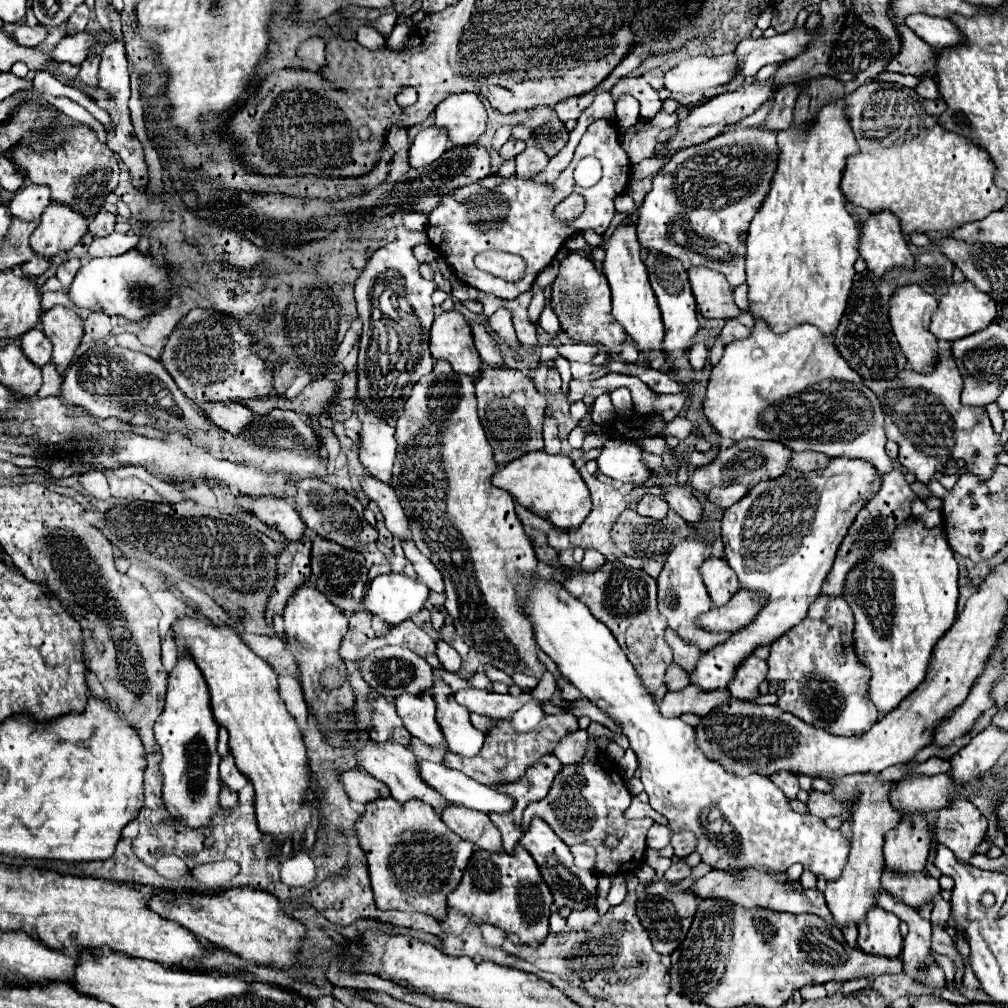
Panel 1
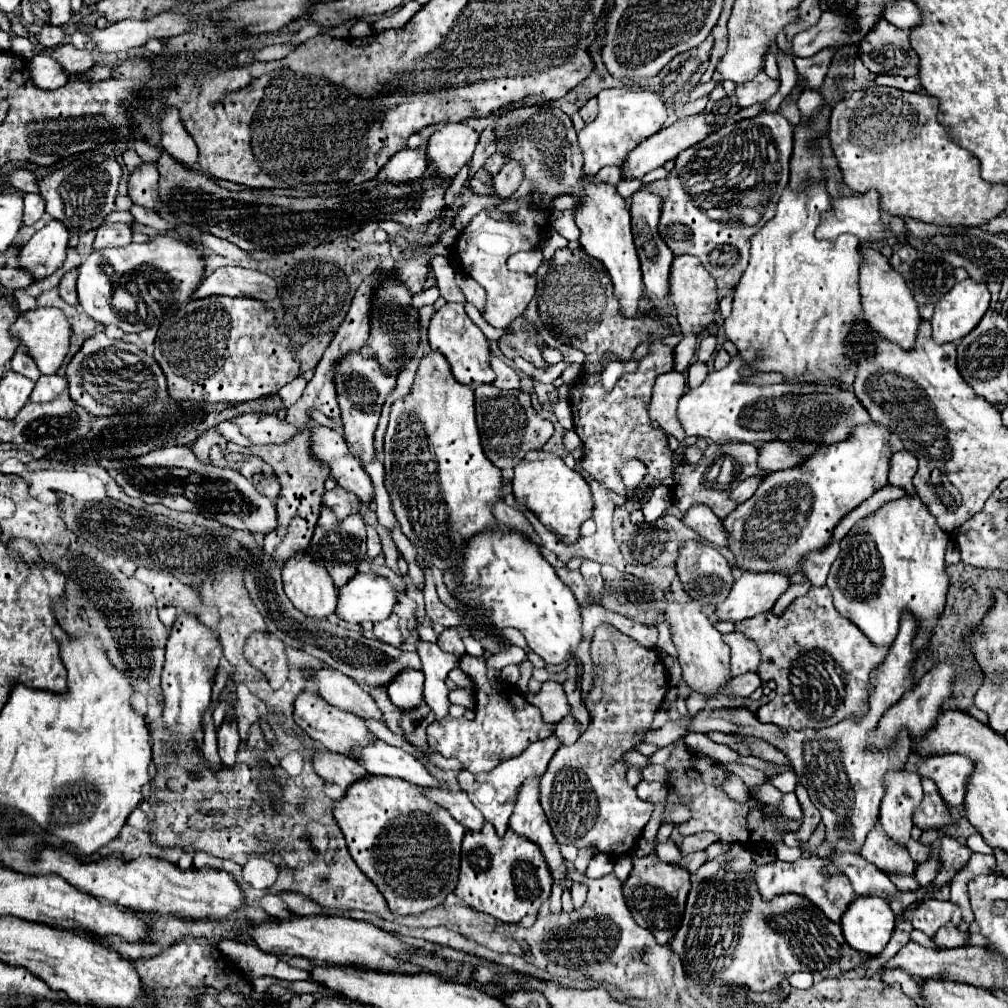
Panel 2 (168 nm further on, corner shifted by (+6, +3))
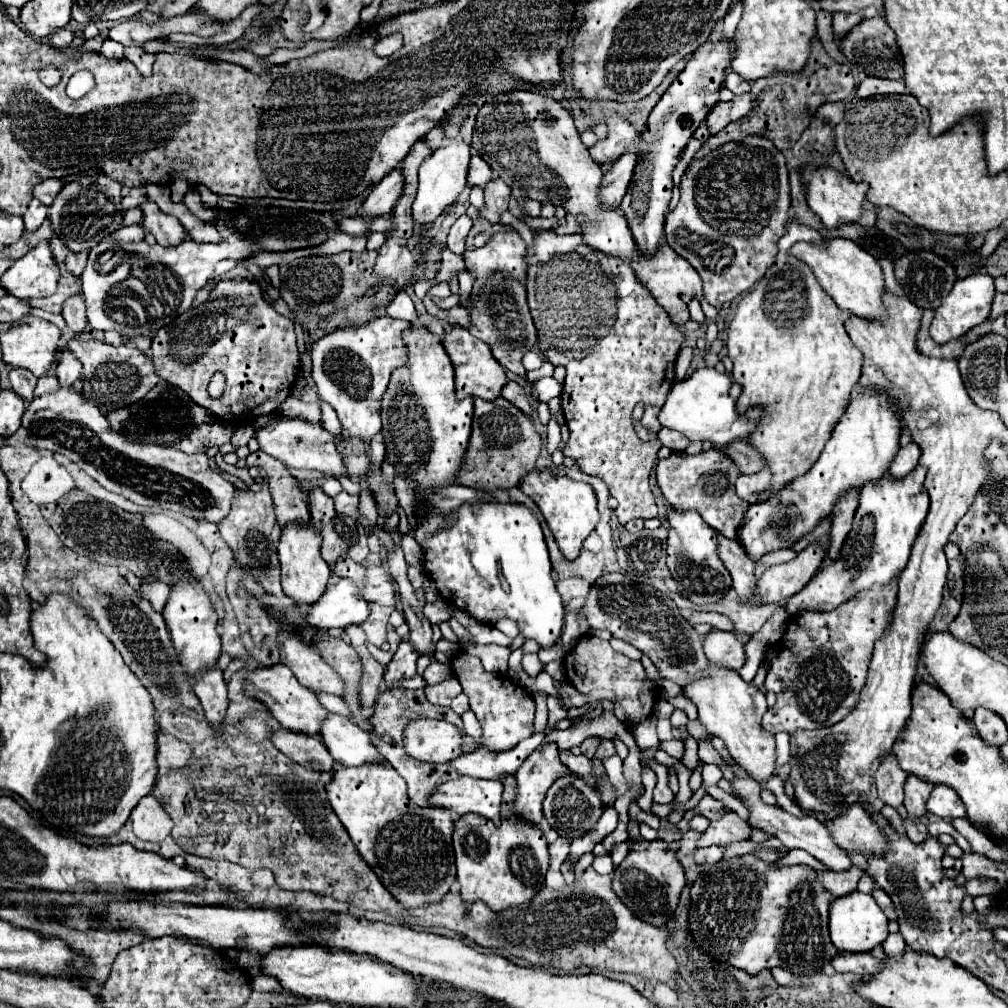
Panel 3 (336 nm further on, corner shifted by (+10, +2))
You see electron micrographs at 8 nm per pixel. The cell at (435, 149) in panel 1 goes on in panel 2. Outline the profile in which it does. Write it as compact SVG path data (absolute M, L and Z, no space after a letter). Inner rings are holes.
M426 147L402 149L384 165L382 175L390 183L404 183L404 181L420 179L424 175L426 167L428 167Z

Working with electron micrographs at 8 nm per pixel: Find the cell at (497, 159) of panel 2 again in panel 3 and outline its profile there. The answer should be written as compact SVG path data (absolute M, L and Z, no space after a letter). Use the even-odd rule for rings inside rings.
M474 154L468 168L468 186L484 188L490 180L492 180L492 168L478 154Z

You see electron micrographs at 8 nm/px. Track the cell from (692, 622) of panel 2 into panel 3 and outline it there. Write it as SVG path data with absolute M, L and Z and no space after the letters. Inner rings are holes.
M710 662L708 678L696 680L694 684L686 686L688 698L698 706L700 722L716 736L726 742L726 748L732 760L756 782L766 782L772 778L776 768L776 744L774 736L768 734L760 722L766 712L766 696L756 690L752 684L746 684L734 670L716 666Z

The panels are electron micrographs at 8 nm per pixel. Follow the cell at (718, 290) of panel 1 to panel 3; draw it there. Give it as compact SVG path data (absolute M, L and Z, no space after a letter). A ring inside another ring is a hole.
M666 240L660 242L660 250L656 250L656 254L652 254L652 258L644 258L640 254L640 250L636 250L636 258L632 258L630 266L636 272L636 276L640 278L642 286L650 290L654 300L666 310L666 314L670 316L670 320L674 324L686 324L690 320L686 300L702 298L702 280L696 274L696 270L668 246Z

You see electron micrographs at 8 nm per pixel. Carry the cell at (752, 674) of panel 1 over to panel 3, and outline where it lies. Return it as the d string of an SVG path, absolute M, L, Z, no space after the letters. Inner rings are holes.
M712 630L704 638L704 652L710 662L720 662L720 666L728 666L738 670L744 664L744 644L732 634L722 630Z

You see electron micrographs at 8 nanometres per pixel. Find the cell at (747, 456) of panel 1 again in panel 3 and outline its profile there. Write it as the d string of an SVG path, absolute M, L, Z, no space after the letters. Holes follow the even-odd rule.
M716 448L694 456L686 452L672 452L668 458L658 460L656 466L658 486L664 498L670 502L670 506L684 510L698 510L698 514L704 518L708 526L712 526L714 530L732 540L738 538L740 524L744 524L744 514L750 506L734 492L734 482L738 476L740 472L734 466L734 462ZM712 476L718 476L718 480L712 480Z

